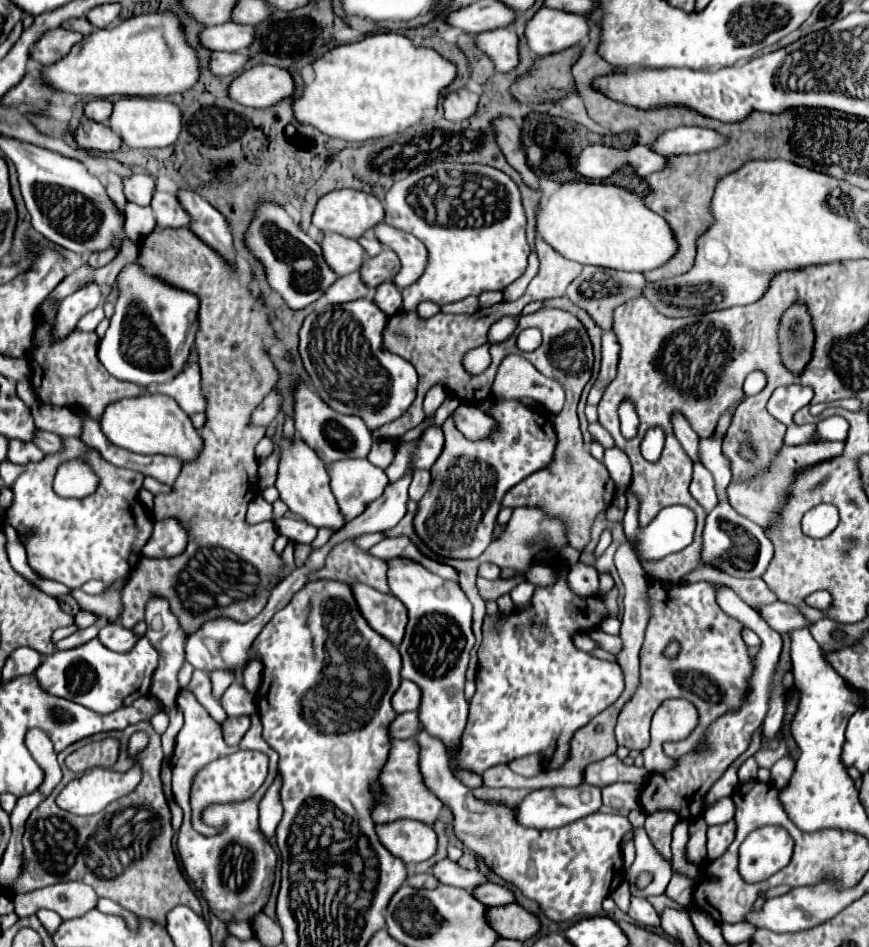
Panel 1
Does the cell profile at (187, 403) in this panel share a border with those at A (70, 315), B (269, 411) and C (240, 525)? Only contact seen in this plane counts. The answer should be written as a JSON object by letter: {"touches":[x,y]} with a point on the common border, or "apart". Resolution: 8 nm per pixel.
{"A":"apart","B":"apart","C":{"touches":[201,387]}}

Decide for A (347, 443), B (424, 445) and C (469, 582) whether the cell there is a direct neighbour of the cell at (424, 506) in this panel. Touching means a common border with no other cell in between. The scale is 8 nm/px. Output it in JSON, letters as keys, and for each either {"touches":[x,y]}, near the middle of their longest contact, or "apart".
{"A":"apart","B":{"touches":[442,448]},"C":{"touches":[464,559]}}

